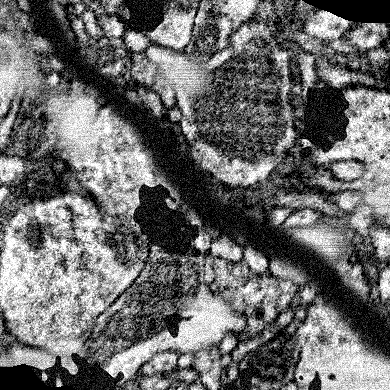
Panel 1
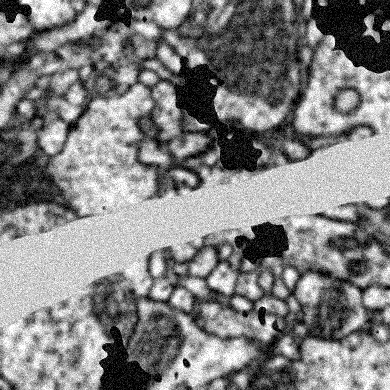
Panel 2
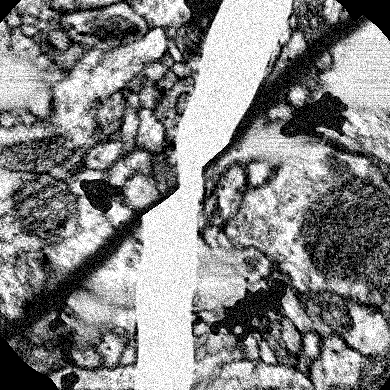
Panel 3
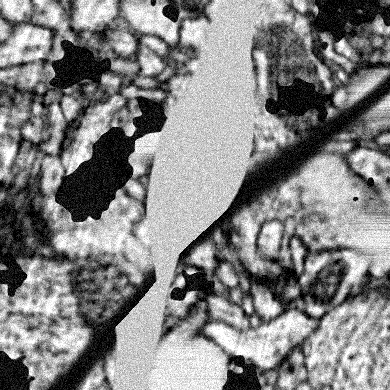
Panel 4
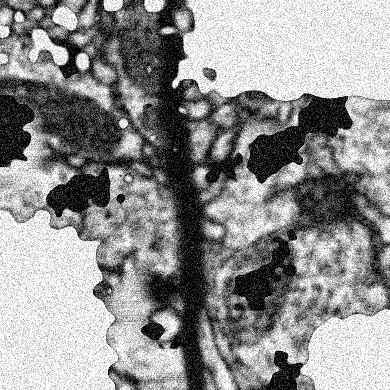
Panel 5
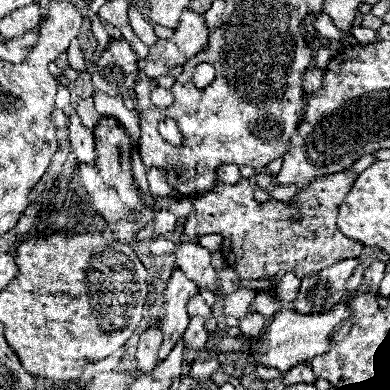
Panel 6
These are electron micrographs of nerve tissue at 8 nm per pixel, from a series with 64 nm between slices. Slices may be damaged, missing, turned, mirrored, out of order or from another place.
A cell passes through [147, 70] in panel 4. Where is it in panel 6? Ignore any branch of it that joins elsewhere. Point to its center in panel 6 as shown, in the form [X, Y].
[141, 27]

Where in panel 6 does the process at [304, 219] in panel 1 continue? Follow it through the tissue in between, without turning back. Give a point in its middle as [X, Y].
[389, 211]

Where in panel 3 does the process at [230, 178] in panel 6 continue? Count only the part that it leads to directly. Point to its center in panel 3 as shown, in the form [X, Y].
[224, 200]

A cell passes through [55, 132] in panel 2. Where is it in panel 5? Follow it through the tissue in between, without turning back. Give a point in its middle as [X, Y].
[292, 174]

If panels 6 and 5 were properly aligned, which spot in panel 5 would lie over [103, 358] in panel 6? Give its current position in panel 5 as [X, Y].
[256, 376]

